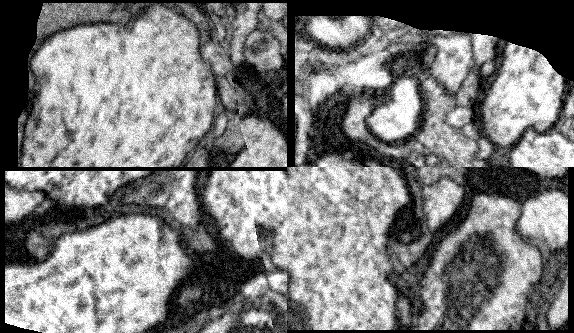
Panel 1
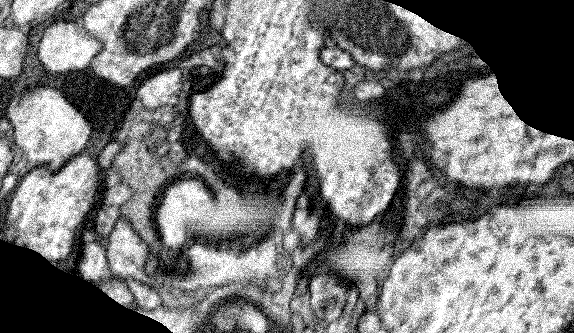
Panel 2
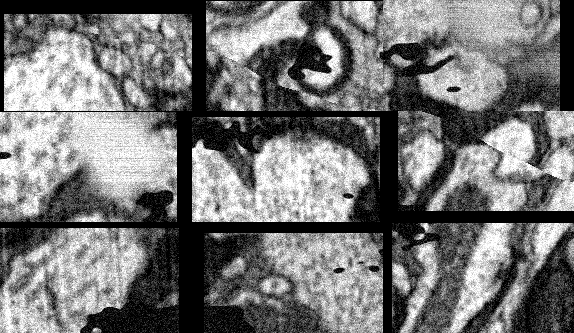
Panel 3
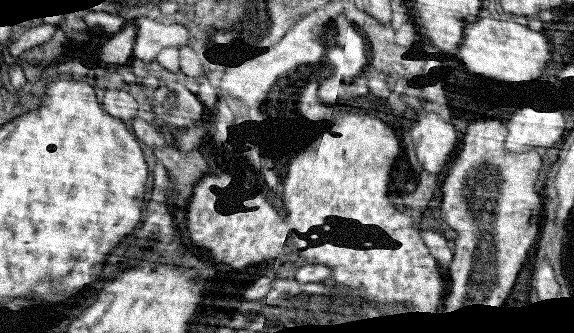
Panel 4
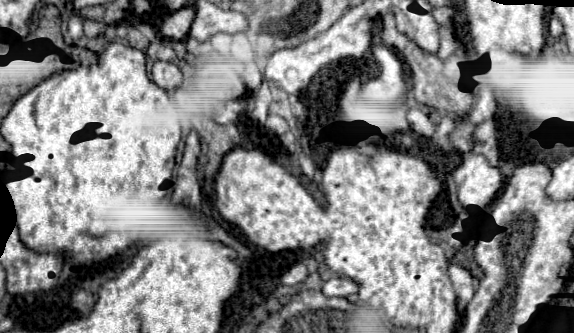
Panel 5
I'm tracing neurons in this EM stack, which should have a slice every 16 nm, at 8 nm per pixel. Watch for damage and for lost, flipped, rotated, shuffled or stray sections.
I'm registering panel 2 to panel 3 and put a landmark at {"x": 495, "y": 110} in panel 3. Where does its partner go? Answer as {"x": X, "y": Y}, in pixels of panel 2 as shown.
{"x": 34, "y": 82}

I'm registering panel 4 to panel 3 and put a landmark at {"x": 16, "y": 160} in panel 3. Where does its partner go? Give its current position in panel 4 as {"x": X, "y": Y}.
{"x": 62, "y": 232}

